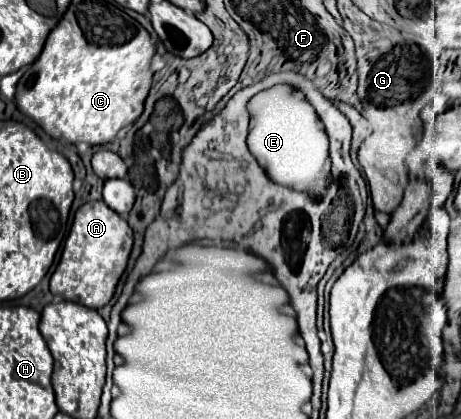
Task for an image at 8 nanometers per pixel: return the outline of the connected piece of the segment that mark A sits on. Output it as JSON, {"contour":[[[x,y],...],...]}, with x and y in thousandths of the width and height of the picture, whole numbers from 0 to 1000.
{"contour":[[[200,480],[165,504],[161,537],[139,580],[130,628],[108,661],[108,695],[148,718],[178,723],[195,737],[221,737],[252,699],[256,671],[278,637],[291,585],[291,551],[269,518],[226,480]]]}

